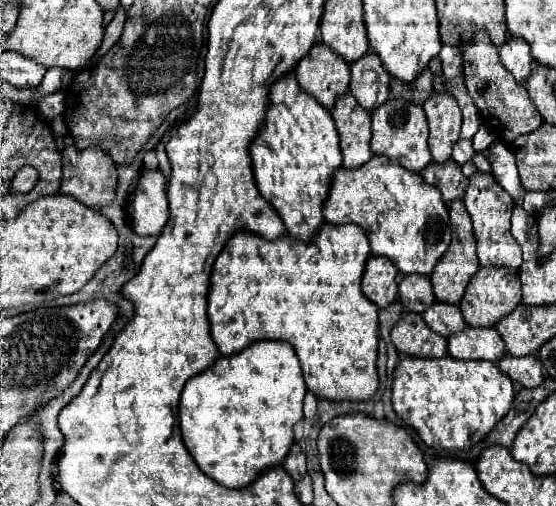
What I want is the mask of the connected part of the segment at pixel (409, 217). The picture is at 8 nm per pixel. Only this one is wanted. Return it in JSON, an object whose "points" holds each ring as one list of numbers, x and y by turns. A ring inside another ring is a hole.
{"points":[[373,155,357,169,339,167,331,177,329,195,323,201,323,217,333,225,355,223,365,227,371,253,391,259,401,273,431,275,451,241,449,211,437,187,385,155]]}

